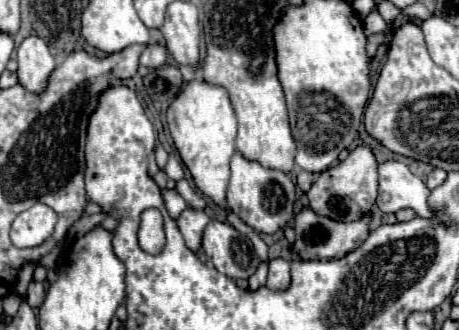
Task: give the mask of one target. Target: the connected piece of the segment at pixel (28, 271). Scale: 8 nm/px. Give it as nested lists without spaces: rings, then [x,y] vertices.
[[[24,264],[20,274],[18,274],[18,282],[16,282],[16,292],[26,296],[26,288],[28,288],[28,282],[32,280],[32,272],[34,272],[34,266],[36,264]]]

